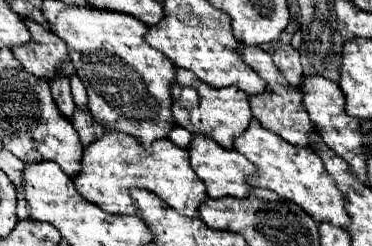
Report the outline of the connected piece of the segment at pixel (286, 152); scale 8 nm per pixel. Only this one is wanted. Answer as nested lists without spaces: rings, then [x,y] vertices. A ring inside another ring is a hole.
[[[253,118],[249,130],[245,130],[245,134],[241,134],[241,138],[237,138],[235,150],[241,152],[259,170],[259,176],[249,180],[251,186],[273,190],[281,198],[295,202],[319,224],[329,222],[337,228],[347,228],[351,224],[349,214],[345,210],[343,192],[337,188],[333,176],[329,176],[329,172],[325,170],[325,164],[321,162],[321,158],[311,148],[293,146],[293,144],[285,142],[283,138],[277,138],[273,132],[265,130]]]

